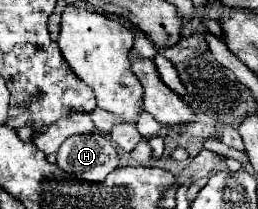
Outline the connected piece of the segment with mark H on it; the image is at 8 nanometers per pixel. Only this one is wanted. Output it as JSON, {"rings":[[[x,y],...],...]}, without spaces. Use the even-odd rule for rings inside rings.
{"rings":[[[98,131],[68,137],[58,149],[58,167],[82,181],[104,181],[118,167],[118,151],[108,135]]]}

